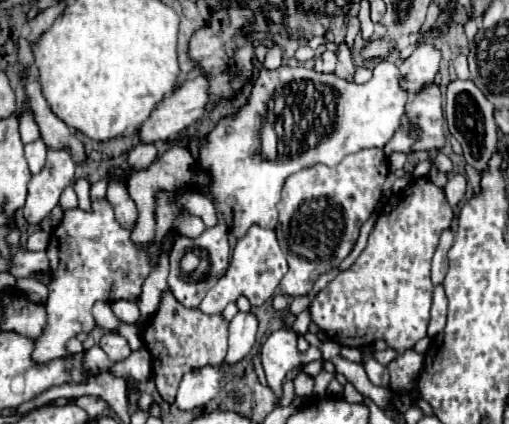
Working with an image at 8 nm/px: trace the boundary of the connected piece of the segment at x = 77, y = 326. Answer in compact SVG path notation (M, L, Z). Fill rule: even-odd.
M98 199L92 203L90 211L68 209L64 211L64 219L52 231L48 243L48 259L50 259L50 275L52 281L48 285L48 323L44 333L36 339L36 347L32 359L38 365L44 365L52 359L68 357L66 341L76 337L80 331L92 331L92 305L96 301L134 301L138 303L142 283L148 273L154 269L150 263L148 247L138 247L130 239L130 231L126 231L118 219L114 217L114 209L106 199Z

